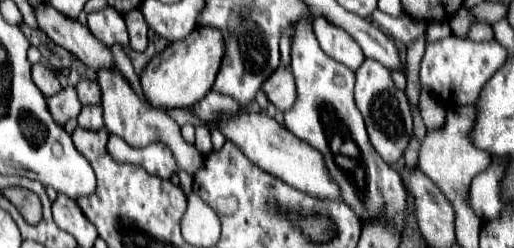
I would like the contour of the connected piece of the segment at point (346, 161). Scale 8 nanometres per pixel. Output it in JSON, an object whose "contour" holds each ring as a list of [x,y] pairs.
{"contour":[[[303,18],[295,24],[291,42],[291,72],[297,84],[297,102],[293,110],[285,112],[287,130],[323,152],[325,162],[341,188],[343,202],[355,210],[361,222],[391,218],[399,224],[399,230],[403,230],[405,188],[401,176],[387,166],[369,142],[363,116],[359,116],[359,108],[355,108],[355,72],[325,56],[315,40],[311,18]]]}

